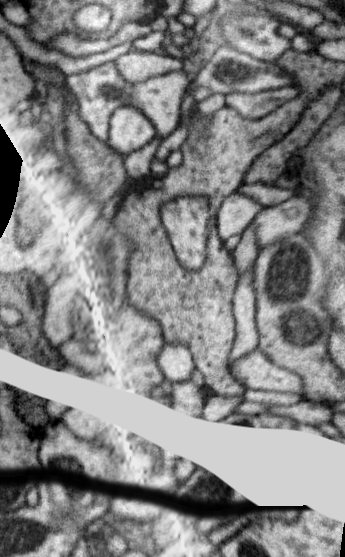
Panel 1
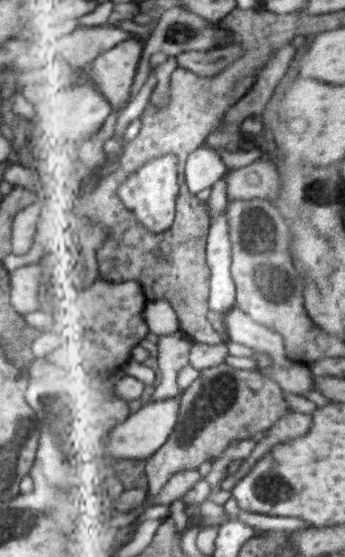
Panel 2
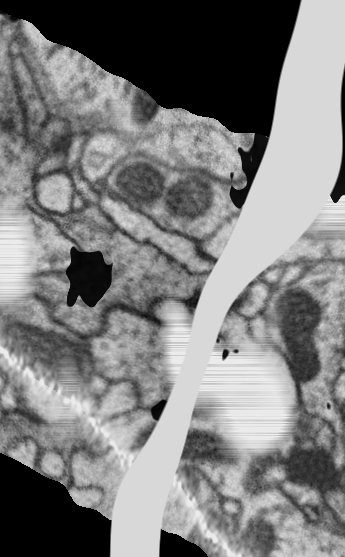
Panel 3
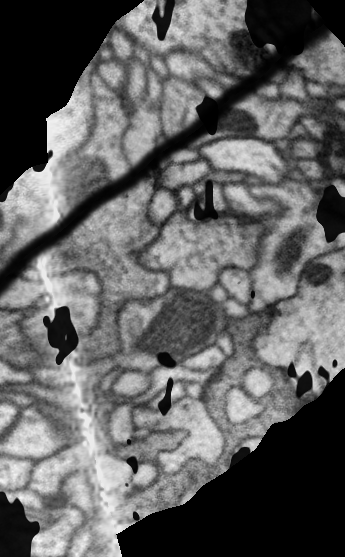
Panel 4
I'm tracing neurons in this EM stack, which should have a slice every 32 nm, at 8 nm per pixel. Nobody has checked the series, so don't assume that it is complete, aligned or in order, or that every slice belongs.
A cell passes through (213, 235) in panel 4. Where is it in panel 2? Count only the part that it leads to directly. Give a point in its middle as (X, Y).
(112, 311)

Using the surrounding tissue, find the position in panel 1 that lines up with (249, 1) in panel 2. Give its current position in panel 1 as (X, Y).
(301, 46)

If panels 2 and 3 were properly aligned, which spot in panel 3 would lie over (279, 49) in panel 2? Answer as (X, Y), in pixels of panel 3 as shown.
(8, 67)

